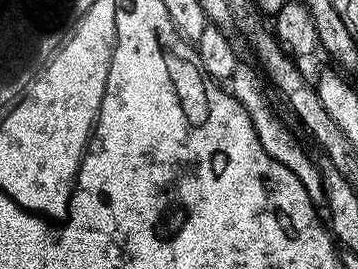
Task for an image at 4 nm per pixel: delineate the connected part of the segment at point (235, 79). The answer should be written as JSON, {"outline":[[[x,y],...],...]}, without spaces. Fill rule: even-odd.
{"outline":[[[239,63],[228,80],[229,92],[233,93],[234,98],[248,111],[248,115],[256,127],[256,135],[260,135],[260,143],[264,147],[264,151],[268,151],[268,155],[272,159],[276,159],[276,163],[284,163],[284,167],[288,167],[288,171],[292,171],[292,175],[296,175],[296,179],[300,179],[300,183],[304,183],[304,191],[308,191],[312,203],[316,207],[321,206],[326,199],[326,192],[322,186],[321,168],[310,162],[310,157],[302,150],[301,143],[286,130],[285,123],[274,114],[273,107],[266,102],[266,97],[262,94],[263,78],[260,76],[259,70],[254,69],[249,69],[246,63]]]}

